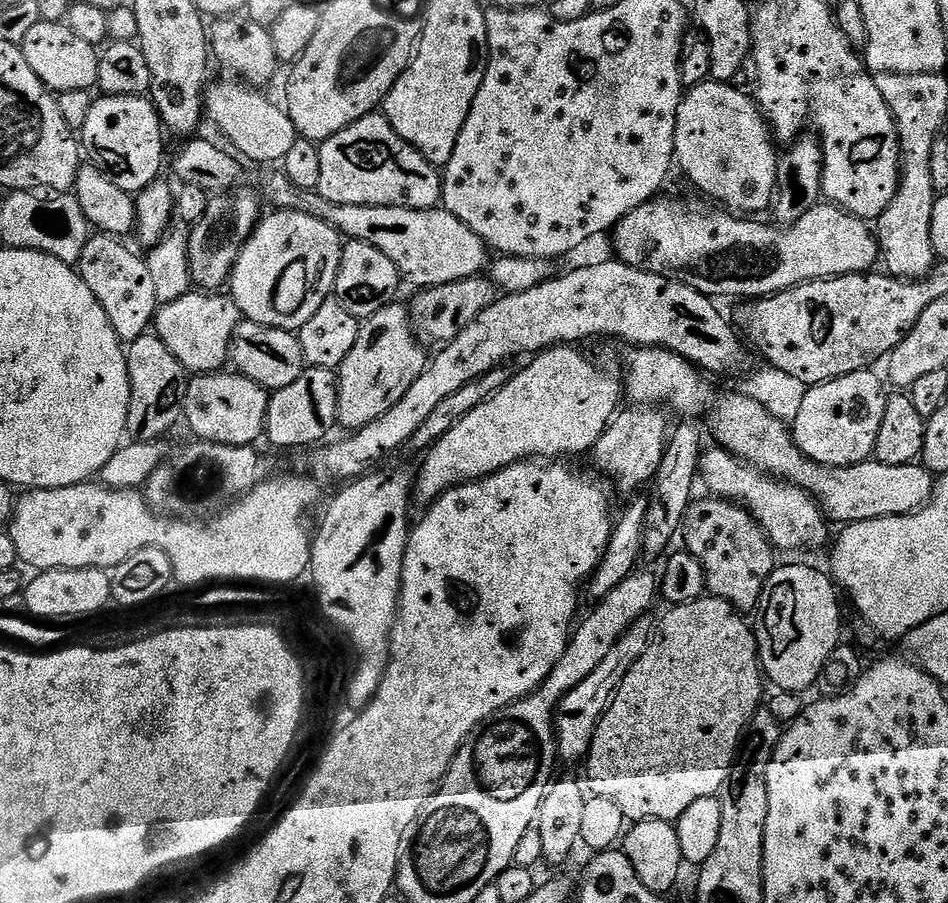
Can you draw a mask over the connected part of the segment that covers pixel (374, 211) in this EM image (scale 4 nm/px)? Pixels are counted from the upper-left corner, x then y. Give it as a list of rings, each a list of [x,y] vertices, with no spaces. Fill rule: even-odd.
[[[283,170],[265,172],[268,173],[260,180],[259,191],[267,203],[268,200],[272,203],[273,209],[310,214],[310,218],[318,218],[334,226],[341,237],[375,246],[382,250],[382,254],[386,254],[386,258],[390,258],[390,262],[394,262],[403,283],[413,284],[413,289],[437,288],[443,284],[479,276],[489,267],[488,245],[482,238],[478,238],[478,234],[474,234],[474,230],[466,226],[466,222],[454,218],[454,214],[450,214],[442,206],[414,210],[398,206],[339,204],[322,198],[319,191],[307,192],[302,190],[302,186],[294,186],[294,182],[290,182]]]

